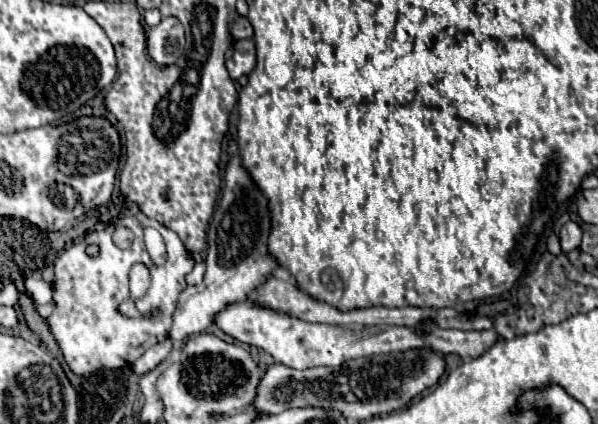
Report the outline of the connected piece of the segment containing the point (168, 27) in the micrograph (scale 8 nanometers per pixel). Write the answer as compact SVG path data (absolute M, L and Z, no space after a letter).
M163 18L147 34L147 52L159 66L171 66L177 62L185 46L185 34L177 18Z

